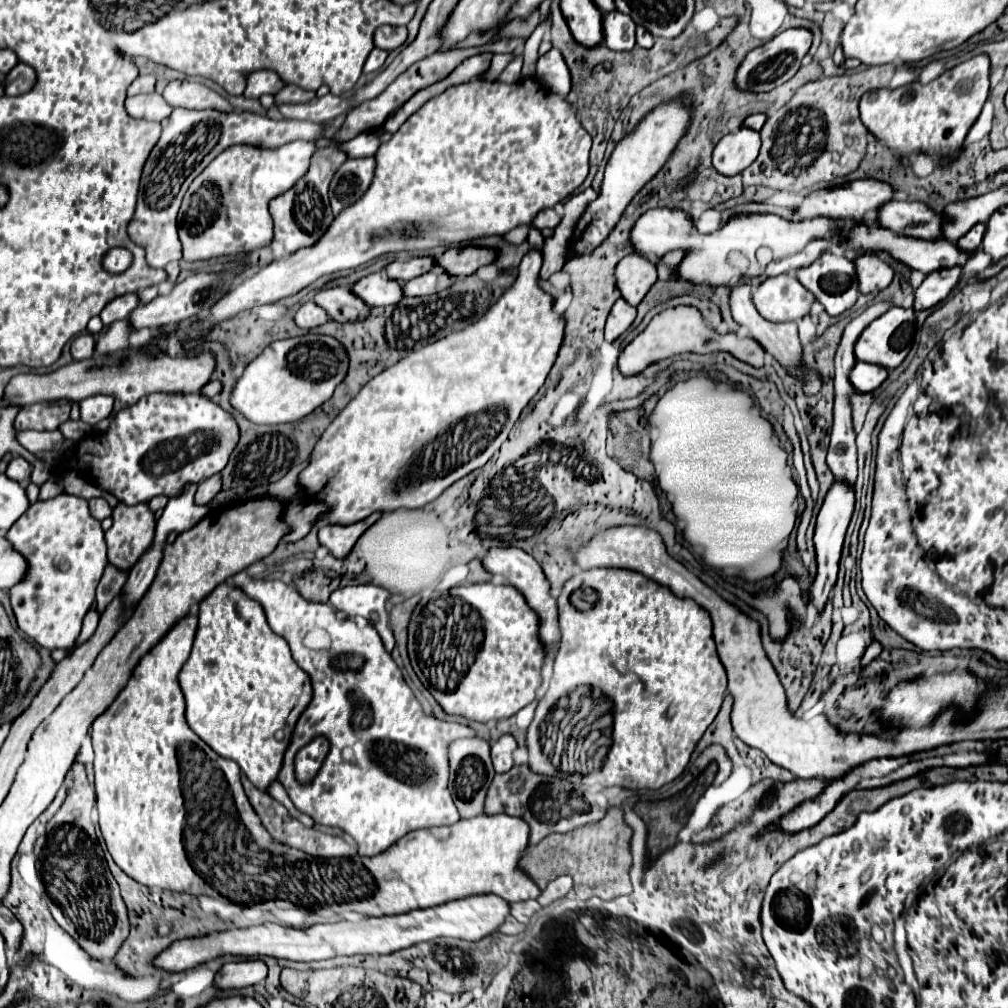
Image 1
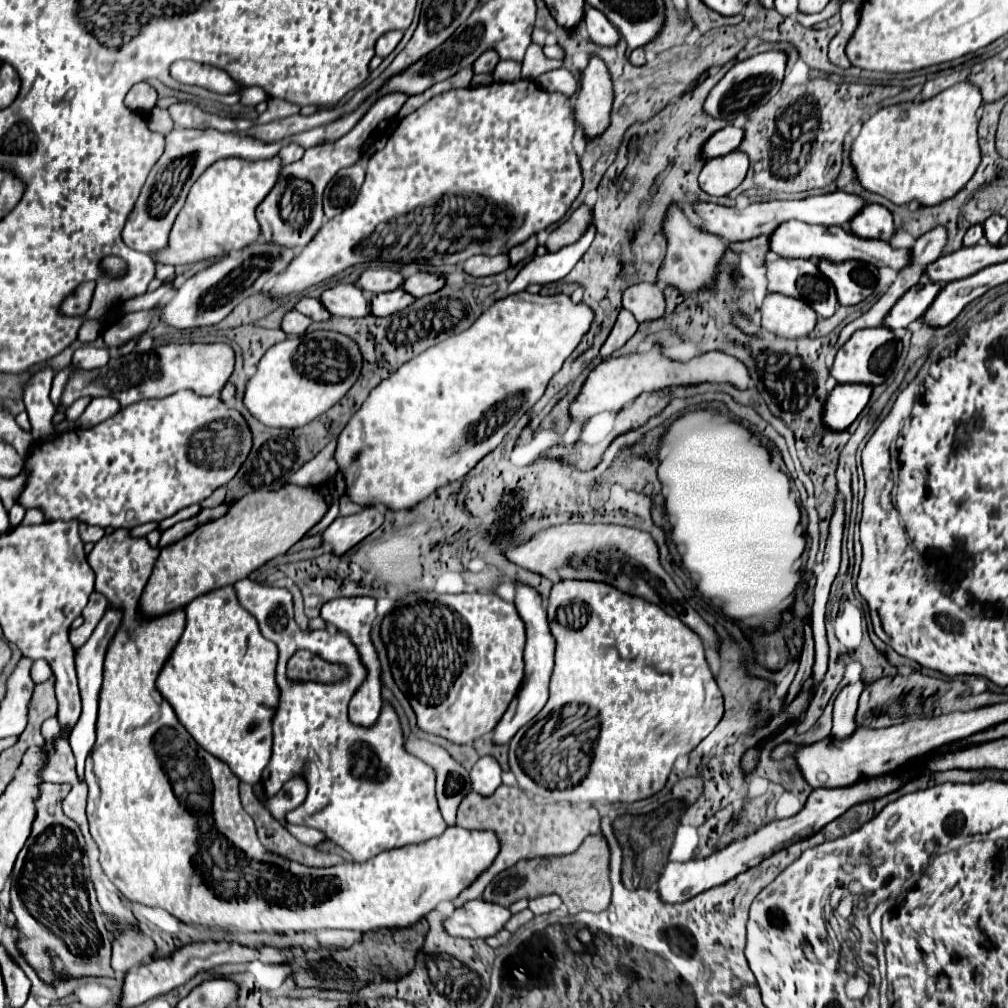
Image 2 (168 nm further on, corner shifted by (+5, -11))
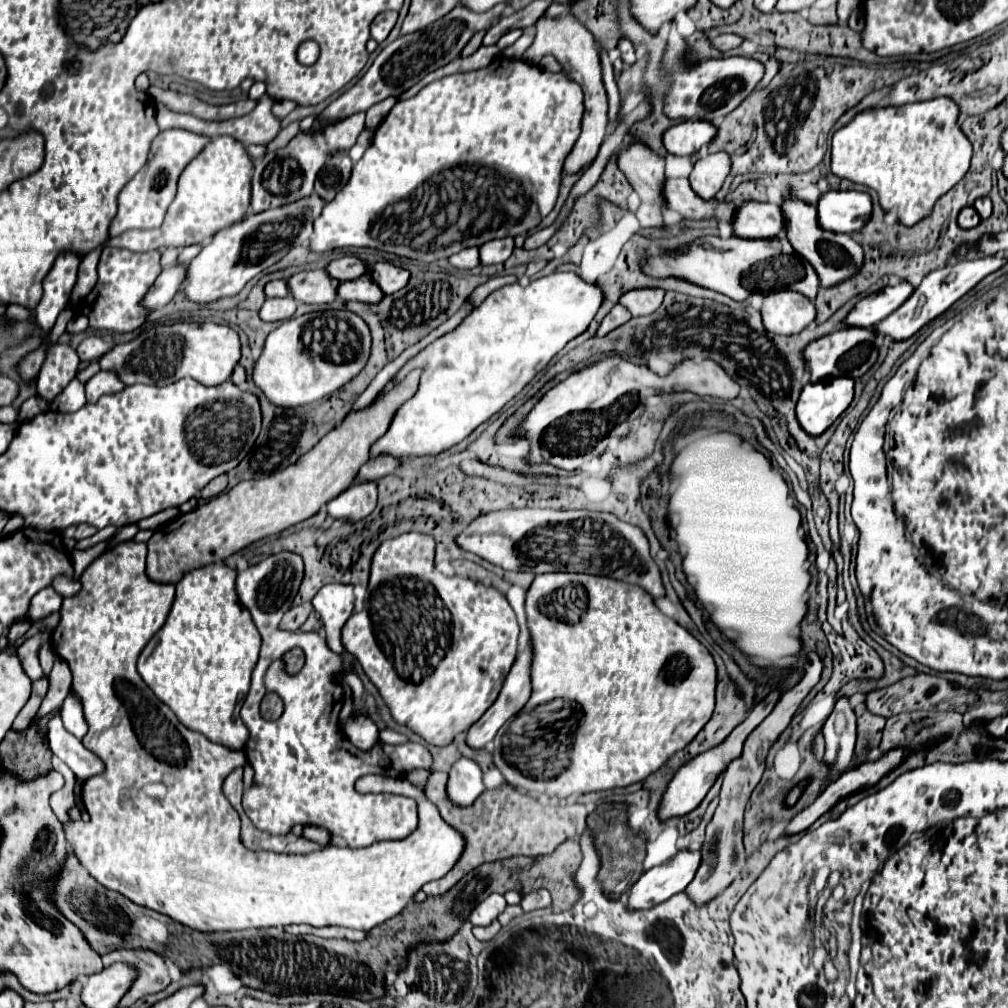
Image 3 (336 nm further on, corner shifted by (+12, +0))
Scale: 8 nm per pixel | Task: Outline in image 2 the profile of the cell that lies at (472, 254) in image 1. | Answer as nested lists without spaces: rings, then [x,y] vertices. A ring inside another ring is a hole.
[[[418,272],[418,274],[404,280],[402,290],[412,294],[414,298],[420,298],[420,296],[426,296],[426,294],[440,290],[442,286],[444,286],[444,280],[440,276],[434,276],[434,274],[428,274],[428,272]]]

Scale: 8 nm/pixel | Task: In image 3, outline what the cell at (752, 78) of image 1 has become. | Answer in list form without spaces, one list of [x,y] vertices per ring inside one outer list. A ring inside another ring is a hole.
[[[671,29],[669,39],[667,39],[667,51],[665,51],[665,61],[663,67],[671,71],[673,83],[667,91],[665,99],[665,113],[671,119],[711,119],[713,113],[717,117],[723,117],[737,109],[757,87],[761,77],[765,75],[765,65],[757,59],[751,57],[721,57],[721,59],[709,59],[703,61],[695,67],[685,67],[681,63],[683,53],[687,51],[687,45],[683,37]]]

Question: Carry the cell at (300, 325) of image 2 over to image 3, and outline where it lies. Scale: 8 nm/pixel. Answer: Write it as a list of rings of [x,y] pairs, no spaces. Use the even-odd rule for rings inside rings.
[[[293,297],[285,299],[267,299],[259,311],[259,317],[263,321],[287,321],[295,315],[297,303]]]

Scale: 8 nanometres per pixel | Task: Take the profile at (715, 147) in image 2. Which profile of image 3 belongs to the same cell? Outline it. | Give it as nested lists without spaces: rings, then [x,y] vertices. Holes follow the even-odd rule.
[[[703,119],[683,121],[665,131],[665,149],[671,155],[695,155],[717,137],[717,127]]]

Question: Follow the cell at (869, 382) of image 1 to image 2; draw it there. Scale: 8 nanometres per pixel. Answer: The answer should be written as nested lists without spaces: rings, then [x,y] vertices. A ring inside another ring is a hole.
[[[838,384],[824,402],[824,426],[832,432],[846,430],[864,410],[872,394],[864,384]]]

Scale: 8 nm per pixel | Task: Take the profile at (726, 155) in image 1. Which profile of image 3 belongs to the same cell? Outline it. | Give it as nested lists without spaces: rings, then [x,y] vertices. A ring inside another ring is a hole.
[[[719,151],[697,159],[689,175],[689,181],[697,195],[701,195],[703,199],[711,199],[721,189],[729,171],[731,171],[731,157],[725,151]]]

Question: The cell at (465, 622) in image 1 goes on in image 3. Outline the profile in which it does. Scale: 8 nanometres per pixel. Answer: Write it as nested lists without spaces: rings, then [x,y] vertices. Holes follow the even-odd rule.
[[[405,533],[405,535],[395,537],[395,539],[383,541],[381,547],[377,549],[375,557],[373,557],[373,563],[371,563],[371,579],[369,579],[371,599],[367,603],[367,609],[361,613],[353,613],[353,617],[347,621],[347,625],[343,629],[343,639],[345,639],[345,647],[349,649],[349,653],[353,653],[361,661],[369,679],[377,685],[381,697],[385,699],[385,703],[391,709],[393,719],[399,725],[407,725],[409,729],[413,729],[417,735],[421,735],[431,745],[449,745],[459,733],[469,729],[497,699],[501,685],[505,681],[505,675],[509,673],[509,669],[515,661],[515,655],[517,655],[519,625],[517,625],[515,613],[513,613],[513,609],[511,609],[511,605],[503,593],[499,593],[493,587],[485,587],[483,583],[475,583],[471,579],[445,577],[443,573],[439,573],[433,567],[433,553],[435,553],[435,541],[433,541],[433,537],[423,535],[423,533]]]

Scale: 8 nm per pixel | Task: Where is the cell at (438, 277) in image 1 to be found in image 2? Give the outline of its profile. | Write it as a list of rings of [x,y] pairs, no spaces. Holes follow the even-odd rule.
[[[402,288],[384,292],[384,294],[372,294],[370,296],[370,314],[372,316],[390,316],[394,312],[404,310],[408,304],[412,304],[412,300],[414,296],[410,296]]]

